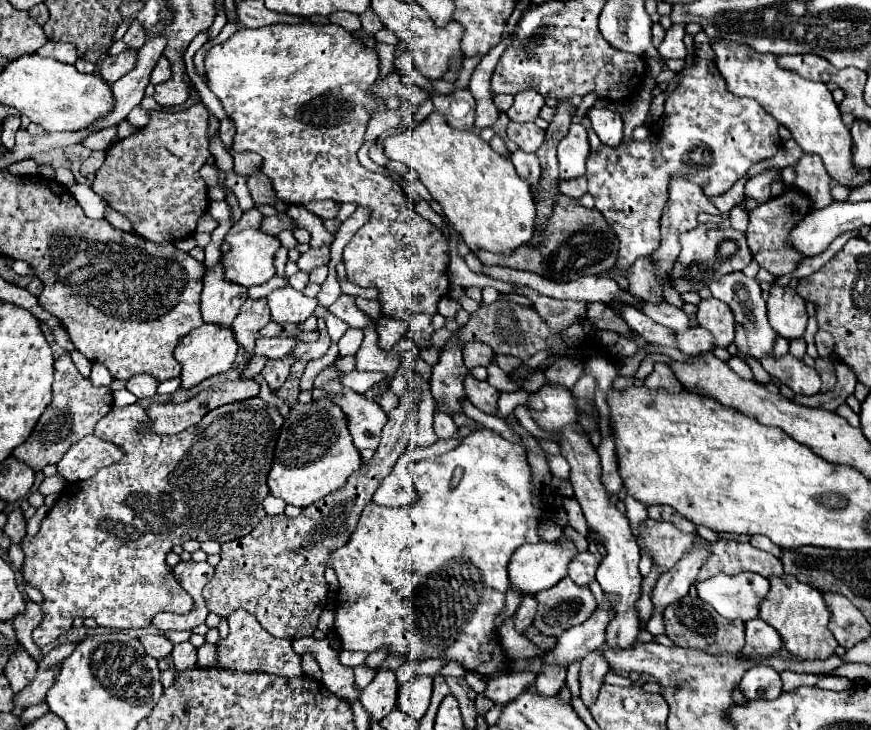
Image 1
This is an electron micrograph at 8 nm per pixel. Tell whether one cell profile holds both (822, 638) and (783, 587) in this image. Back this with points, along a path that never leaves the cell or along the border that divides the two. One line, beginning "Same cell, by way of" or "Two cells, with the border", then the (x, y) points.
Same cell, by way of (805, 630)

